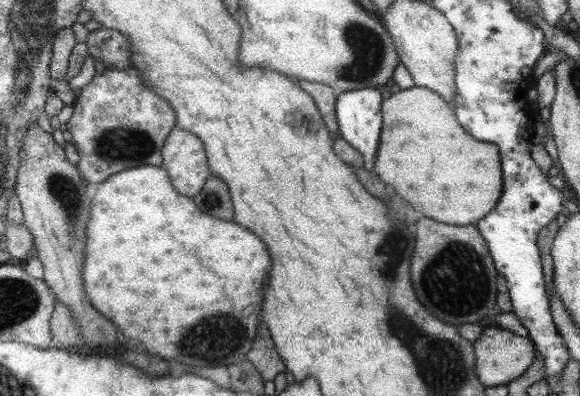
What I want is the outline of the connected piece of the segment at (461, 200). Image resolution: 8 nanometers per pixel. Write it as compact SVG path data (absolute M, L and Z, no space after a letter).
M417 85L401 89L382 102L383 126L378 155L374 160L374 172L378 177L407 200L413 208L425 217L443 220L443 223L460 227L475 224L485 219L498 206L503 194L502 157L496 144L483 144L471 138L458 120L458 114L451 110L444 97L429 88Z

